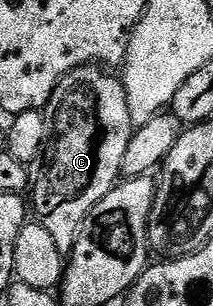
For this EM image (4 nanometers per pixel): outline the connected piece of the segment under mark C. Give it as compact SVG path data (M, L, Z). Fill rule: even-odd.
M99 65L73 69L61 77L45 108L43 120L47 126L47 141L41 155L43 168L36 179L34 176L29 196L31 195L32 199L30 202L33 204L34 218L53 237L53 241L57 241L57 249L61 249L64 257L70 256L79 227L93 209L93 205L97 205L101 197L108 195L115 188L115 184L120 182L125 149L129 149L133 134L129 103L122 82L116 76L114 79L106 73L111 74Z

